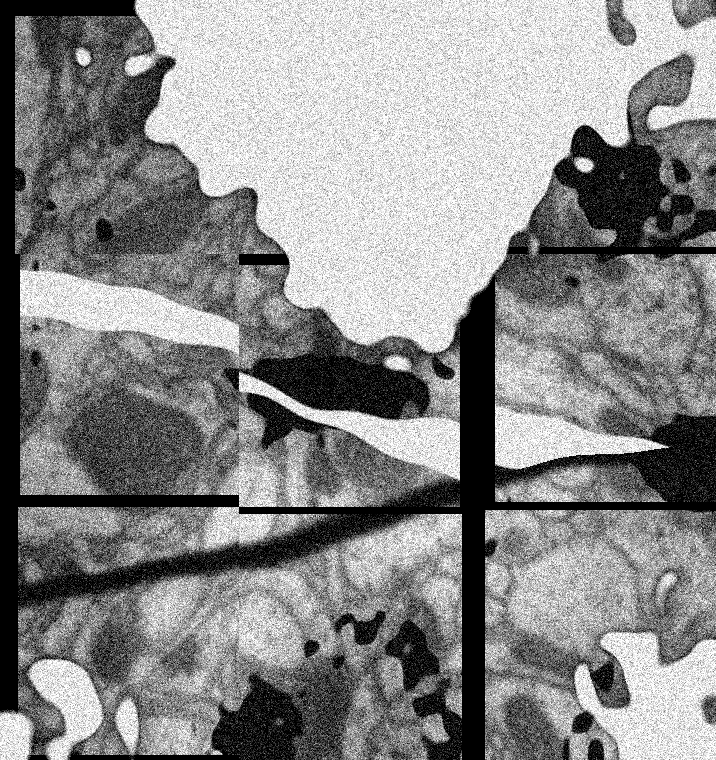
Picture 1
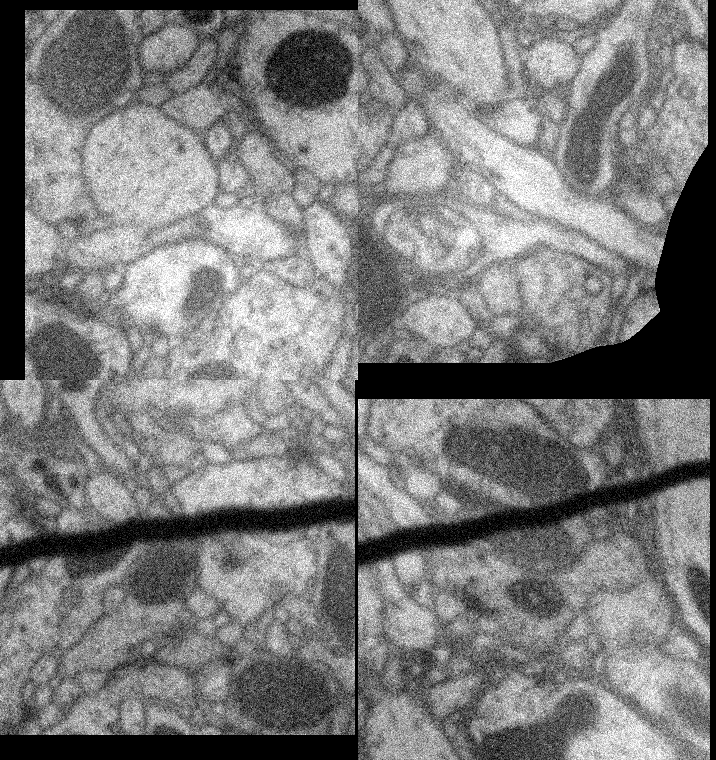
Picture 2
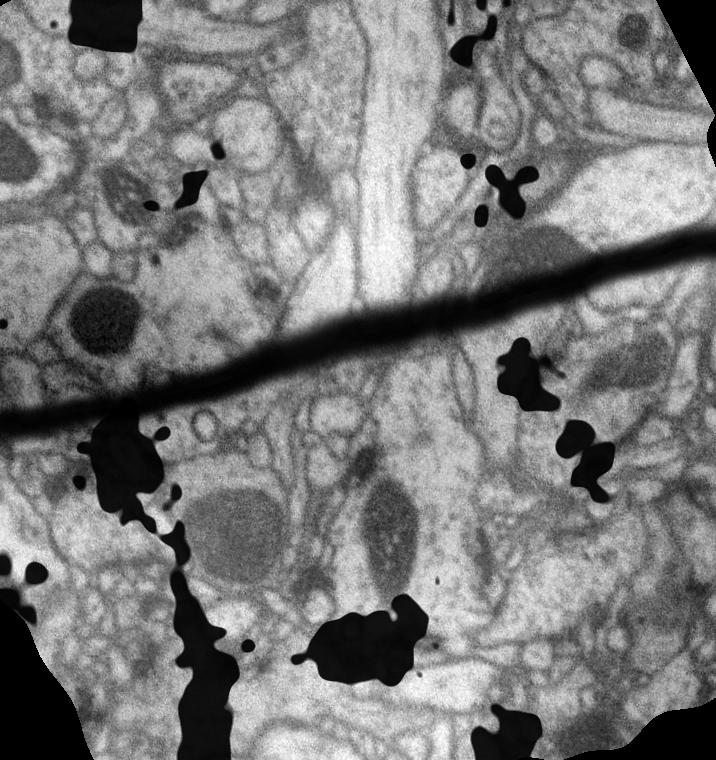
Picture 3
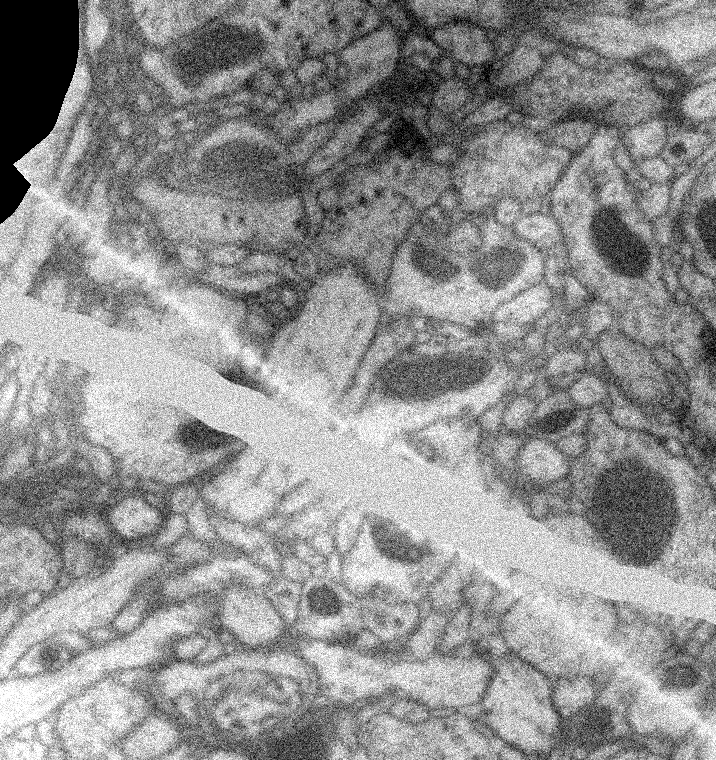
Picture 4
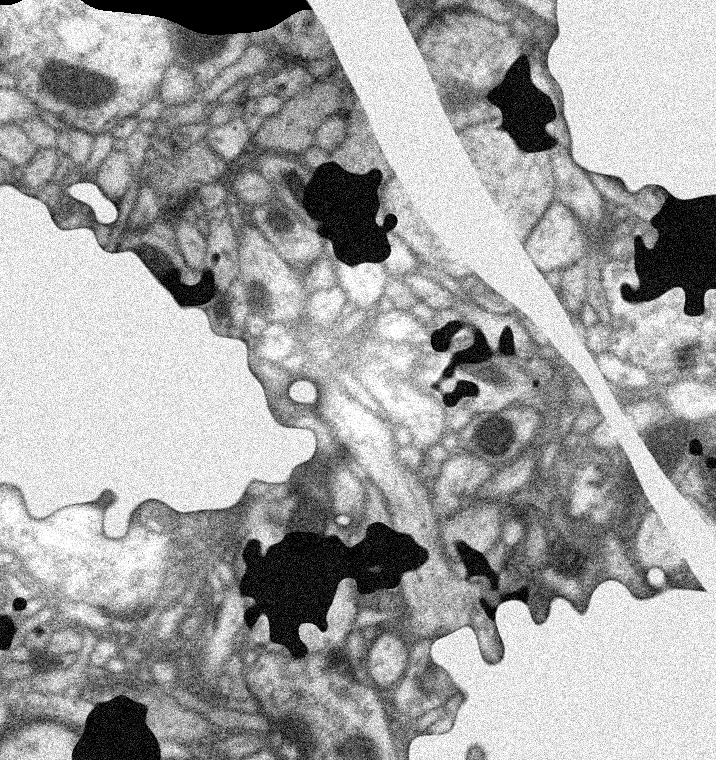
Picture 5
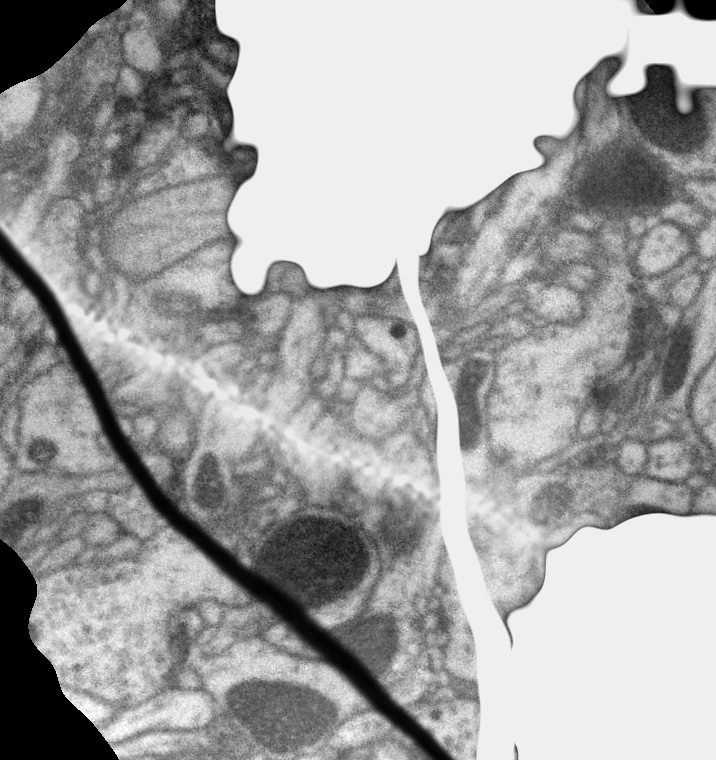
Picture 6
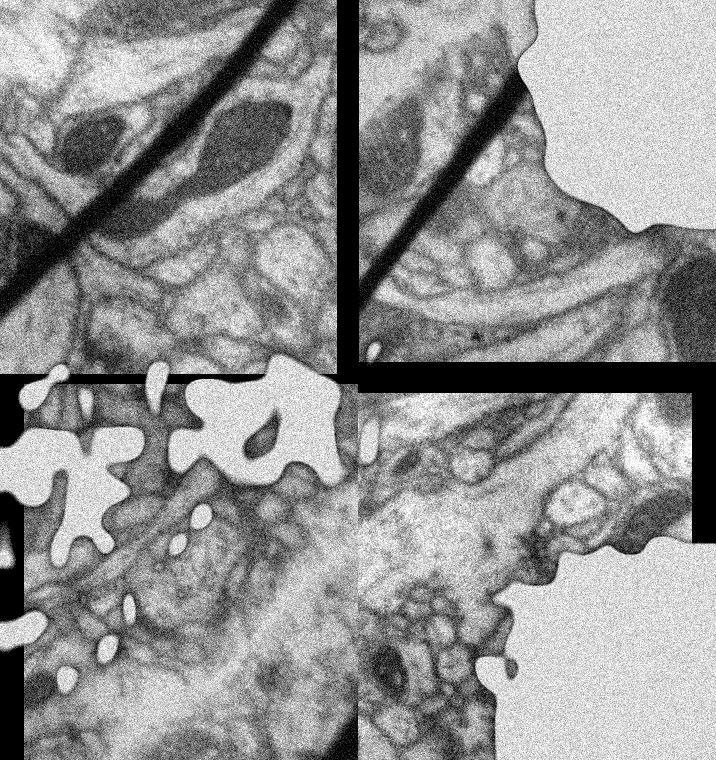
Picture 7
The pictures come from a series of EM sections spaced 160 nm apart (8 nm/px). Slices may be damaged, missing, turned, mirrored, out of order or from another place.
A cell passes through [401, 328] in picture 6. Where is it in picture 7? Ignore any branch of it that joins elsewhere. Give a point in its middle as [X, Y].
[254, 137]

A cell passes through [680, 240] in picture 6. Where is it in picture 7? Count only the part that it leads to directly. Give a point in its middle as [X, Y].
[571, 504]

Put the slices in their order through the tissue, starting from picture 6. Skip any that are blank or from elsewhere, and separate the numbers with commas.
6, 7, 3, 1, 2, 4, 5

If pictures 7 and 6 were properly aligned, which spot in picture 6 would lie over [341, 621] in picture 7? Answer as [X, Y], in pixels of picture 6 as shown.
[177, 256]

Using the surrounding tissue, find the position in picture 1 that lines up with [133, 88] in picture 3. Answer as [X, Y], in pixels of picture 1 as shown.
[382, 743]

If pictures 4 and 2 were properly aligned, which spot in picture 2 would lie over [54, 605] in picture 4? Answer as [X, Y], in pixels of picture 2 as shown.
[637, 160]

